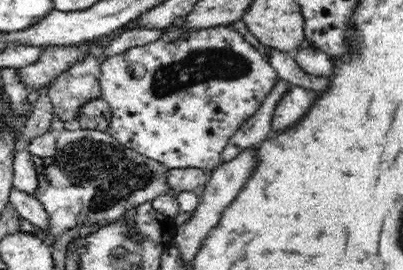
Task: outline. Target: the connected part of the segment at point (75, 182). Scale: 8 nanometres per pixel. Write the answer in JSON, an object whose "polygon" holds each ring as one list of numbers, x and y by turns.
{"polygon":[[64,129,56,133,55,154,36,165,39,188,34,196,49,213,49,234,60,236,75,226,88,228,99,224,101,228,115,223,130,208,137,208,161,194,172,195,165,179,170,170,167,165,124,147,107,131]]}

